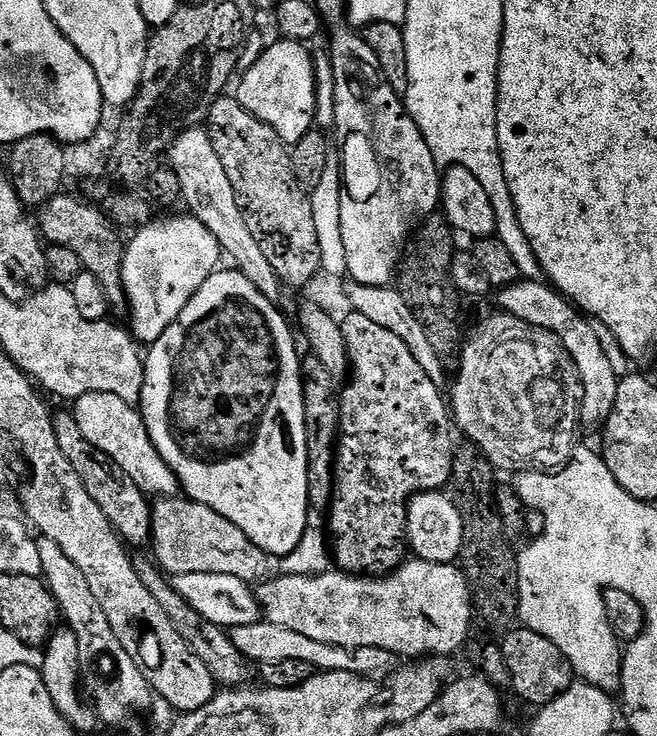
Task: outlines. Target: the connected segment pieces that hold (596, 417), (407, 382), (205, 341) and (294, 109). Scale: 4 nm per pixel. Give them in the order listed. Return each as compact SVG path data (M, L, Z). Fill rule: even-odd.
M521 278L515 284L499 289L498 296L500 296L501 306L504 307L501 309L507 315L550 330L563 342L565 350L574 358L584 387L580 423L585 429L587 427L603 429L604 423L608 421L614 410L614 398L618 398L620 377L617 376L614 366L610 366L610 358L606 358L606 350L602 350L600 332L591 328L593 325L585 319L580 309L567 296L561 296L557 289L547 283Z
M352 311L342 327L348 347L350 379L340 393L336 470L332 502L326 512L326 528L332 535L330 552L335 567L341 572L391 574L406 560L408 501L420 492L435 492L445 487L443 484L456 468L458 429L449 401L445 393L444 396L440 393L441 385L418 364L415 354L402 338L356 311Z
M218 270L200 289L193 294L190 302L178 314L178 318L168 327L166 334L158 338L147 349L144 361L144 389L140 395L138 408L143 413L144 424L153 440L158 454L165 460L170 470L177 476L177 482L183 495L189 500L196 500L202 506L210 506L222 518L234 522L254 546L258 546L269 557L279 558L290 554L302 534L310 527L308 512L308 491L306 490L306 470L308 469L308 451L306 450L306 410L304 409L304 377L302 375L302 356L296 353L296 340L292 337L292 328L284 321L285 313L271 304L254 282L246 278L239 270L224 272Z
M277 39L277 44L269 43L261 53L260 57L254 62L252 68L243 72L239 77L240 85L234 89L236 101L254 118L269 124L276 131L278 138L286 145L297 144L307 132L313 131L316 123L316 88L318 68L312 65L312 56L307 52L305 45L299 40Z

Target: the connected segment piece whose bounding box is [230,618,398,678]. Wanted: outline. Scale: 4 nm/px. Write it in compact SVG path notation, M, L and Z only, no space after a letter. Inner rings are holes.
M261 618L253 625L238 626L231 629L230 635L234 646L253 665L259 666L270 662L286 662L288 659L310 662L313 669L320 672L353 672L359 676L379 677L397 667L397 657L390 650L381 648L343 648L326 642L314 642L314 638L305 638L294 630L286 630L286 626L278 626Z

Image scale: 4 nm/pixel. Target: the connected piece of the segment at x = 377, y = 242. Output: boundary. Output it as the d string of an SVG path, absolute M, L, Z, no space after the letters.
M341 22L341 24L336 24L332 28L332 67L330 67L330 73L333 80L334 102L336 103L334 128L336 132L340 131L341 134L344 135L344 148L342 147L344 197L341 202L341 230L343 245L346 248L347 275L351 277L355 283L364 284L366 287L386 287L393 283L394 277L397 275L398 265L402 260L402 253L414 229L419 225L420 221L433 215L433 213L441 207L440 182L442 172L437 165L434 154L430 154L430 146L426 146L426 138L422 138L418 126L409 118L408 109L404 107L401 93L395 92L394 89L386 83L384 71L380 69L380 63L378 62L378 54L374 54L374 50L370 50L370 46L364 40L363 35L347 22Z

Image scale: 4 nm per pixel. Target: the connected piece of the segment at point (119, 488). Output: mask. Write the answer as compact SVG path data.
M71 411L56 412L52 418L52 425L55 430L55 437L62 449L62 454L82 479L83 486L86 487L87 494L97 503L111 526L121 539L129 546L140 550L142 546L147 547L152 540L152 509L151 503L146 495L132 482L128 474L124 473L118 464L104 454L100 449L96 449L86 438Z

